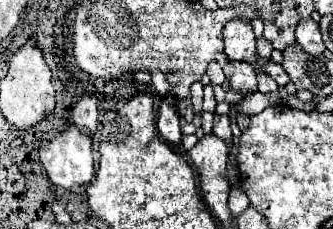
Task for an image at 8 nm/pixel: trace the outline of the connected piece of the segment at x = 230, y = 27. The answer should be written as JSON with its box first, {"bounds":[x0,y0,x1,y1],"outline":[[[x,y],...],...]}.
{"bounds":[223,19,255,63],"outline":[[[233,19],[223,27],[225,53],[231,61],[253,63],[255,53],[255,35],[249,19]]]}

